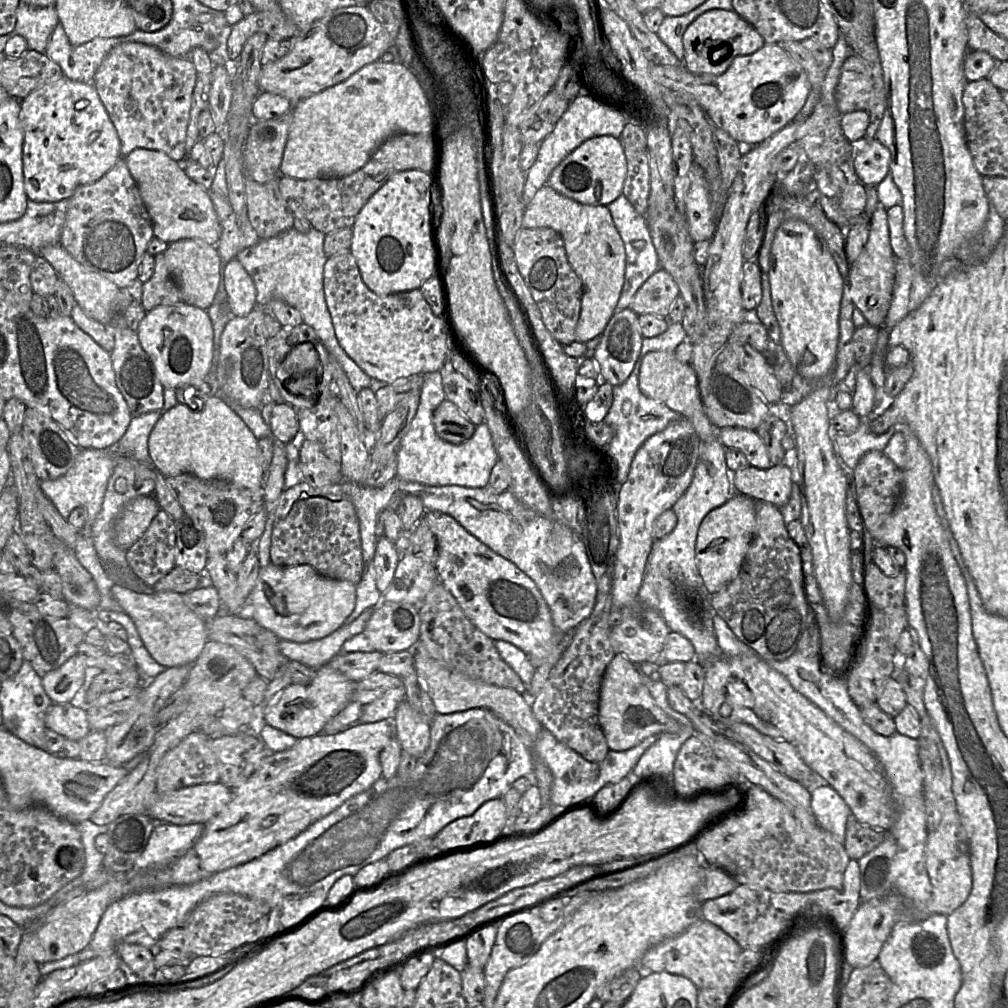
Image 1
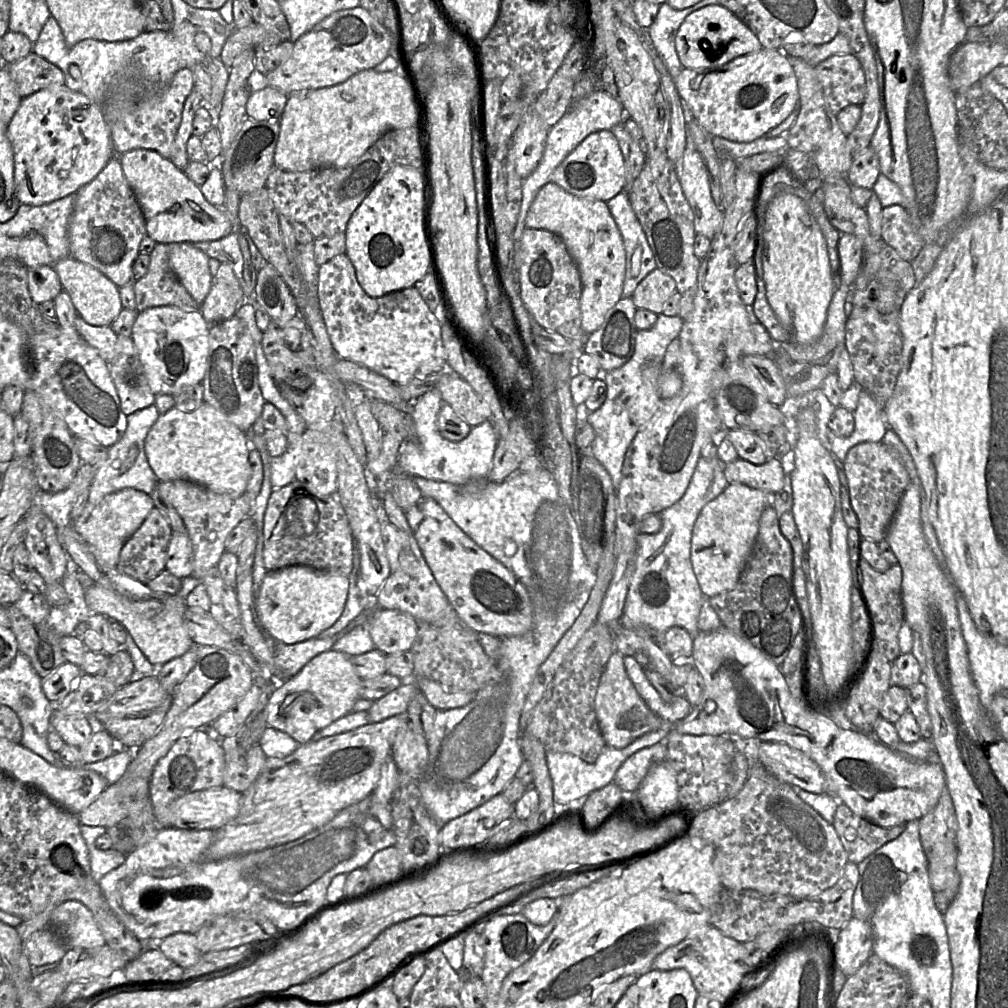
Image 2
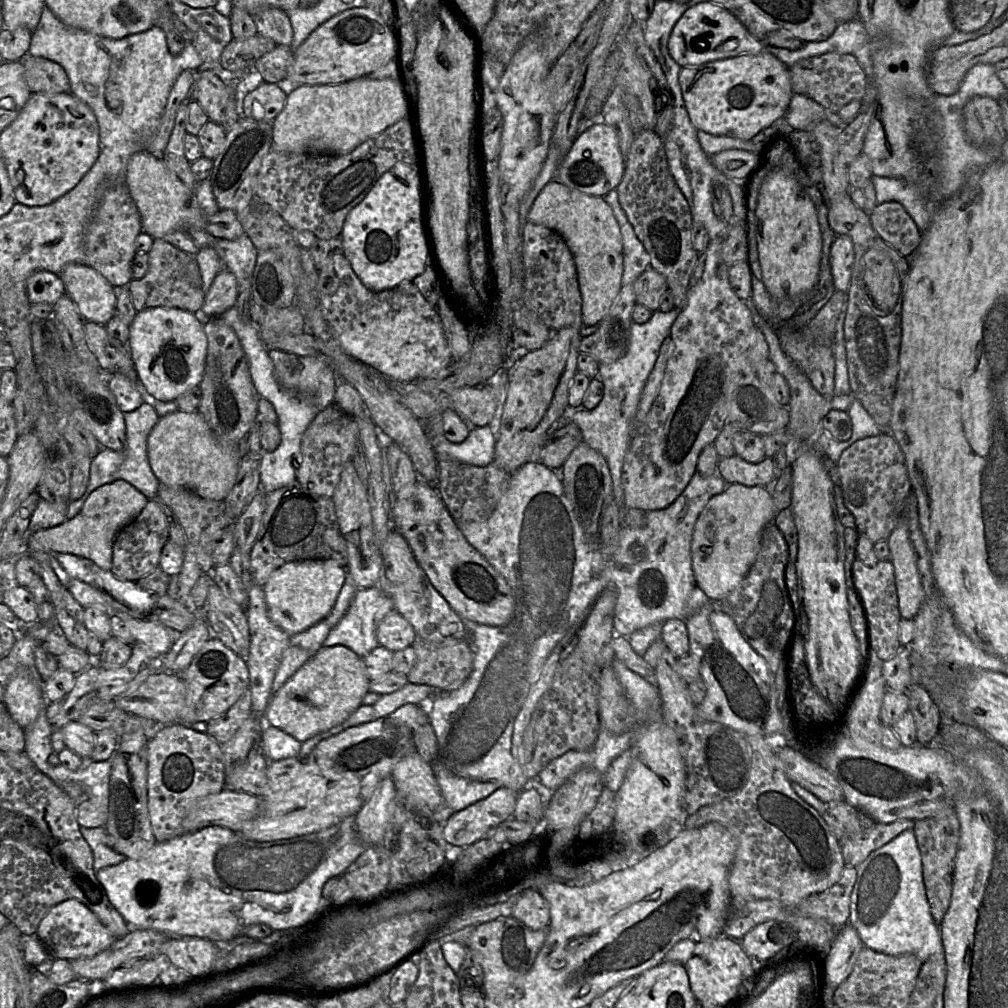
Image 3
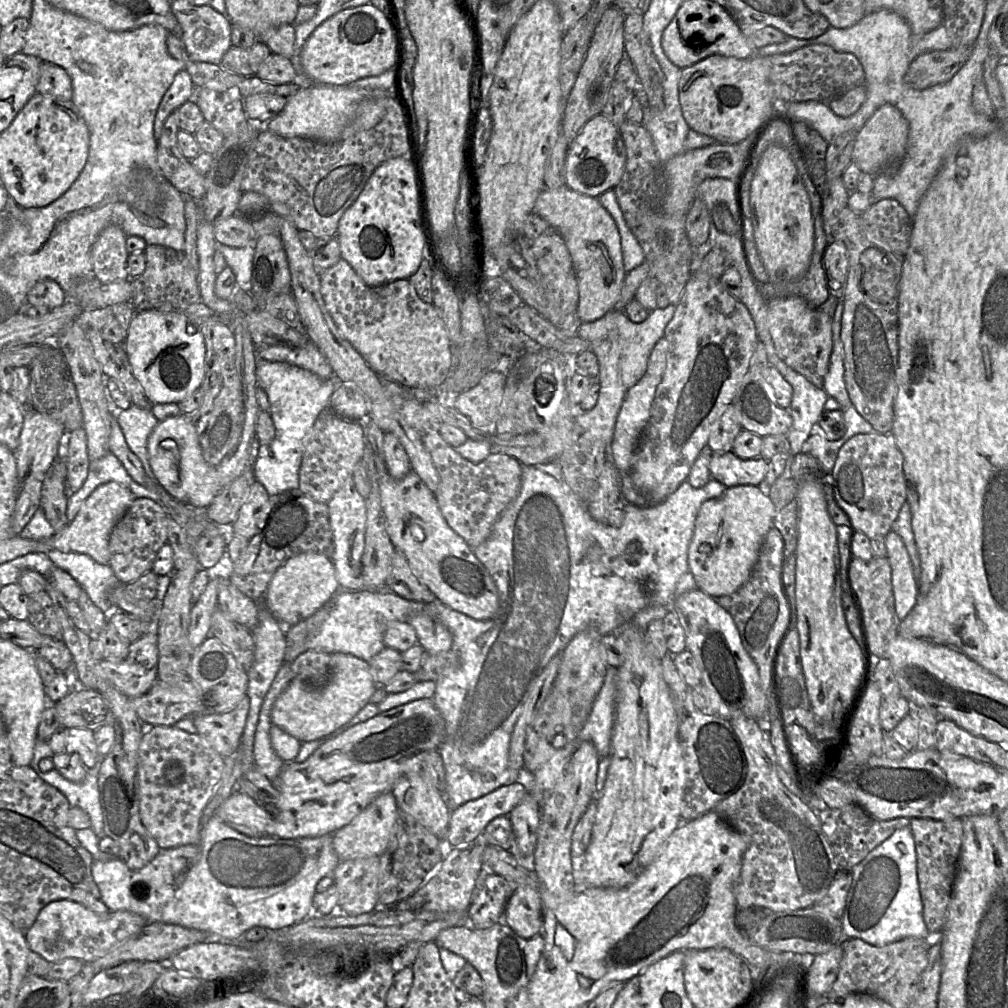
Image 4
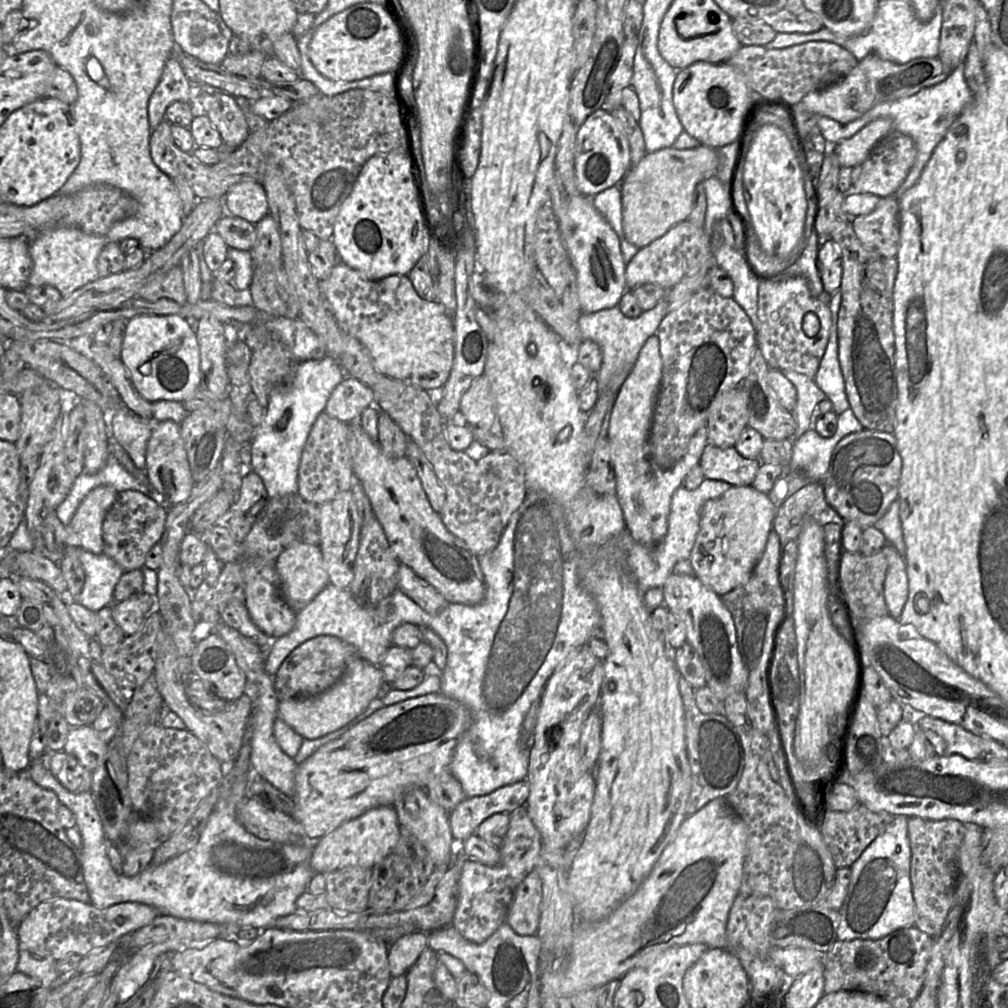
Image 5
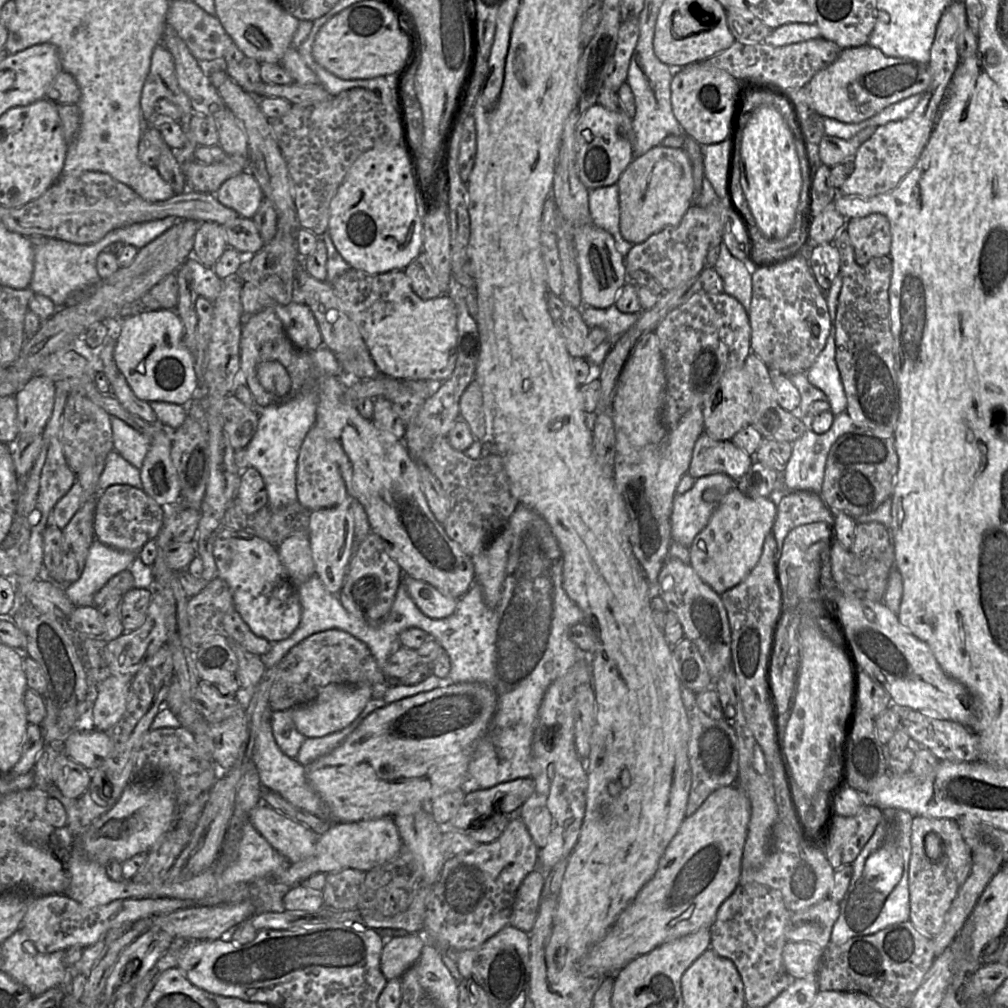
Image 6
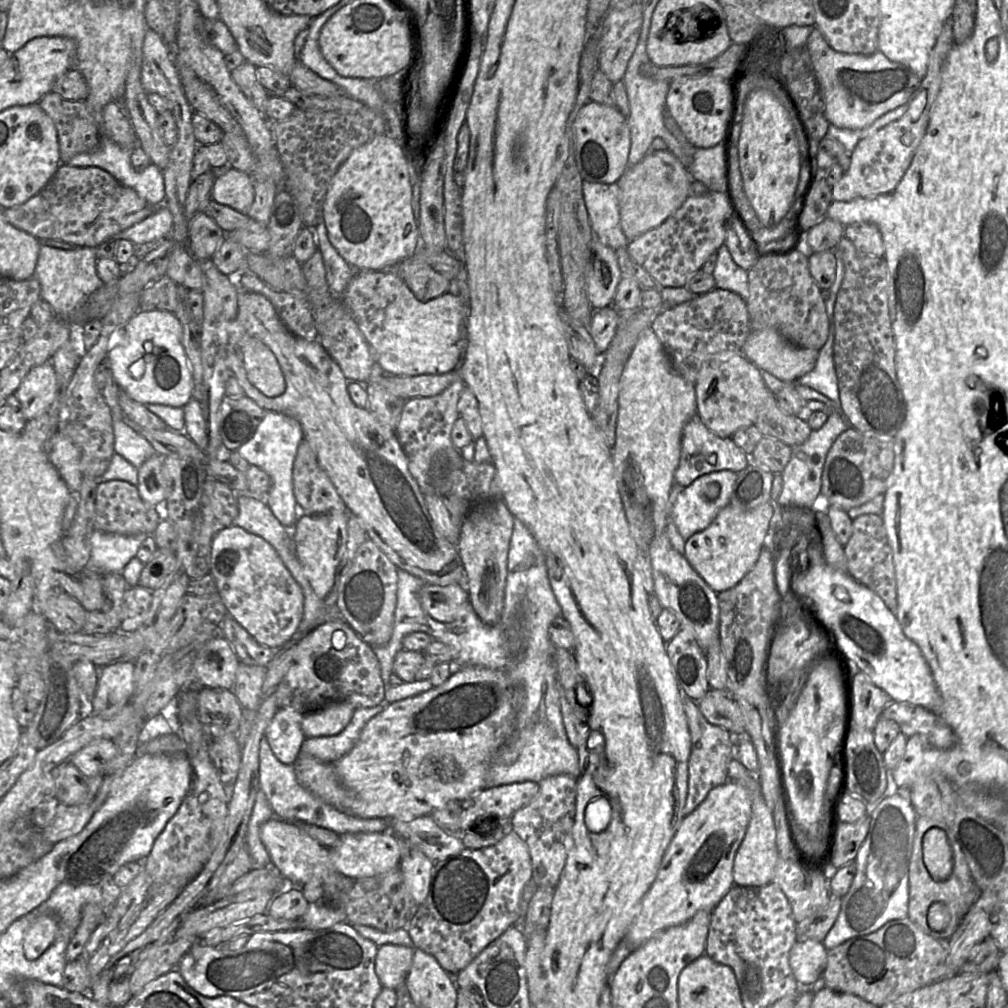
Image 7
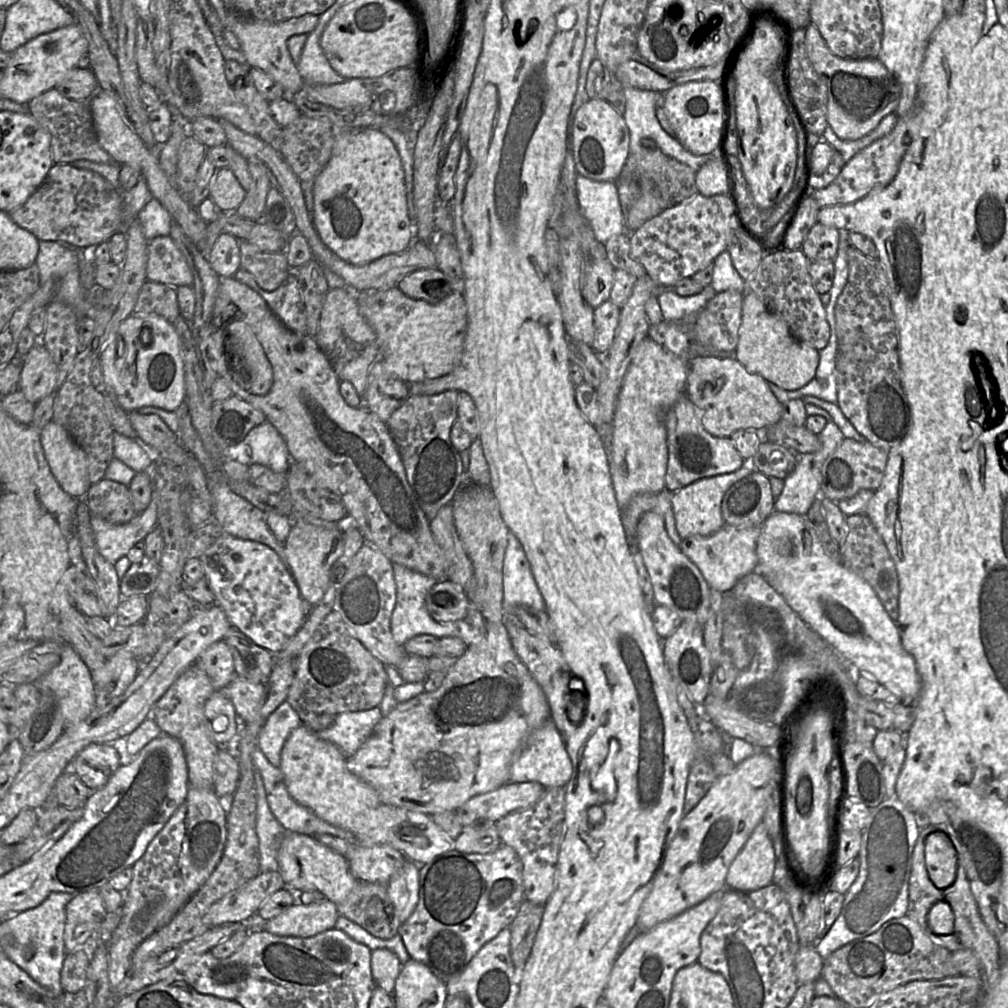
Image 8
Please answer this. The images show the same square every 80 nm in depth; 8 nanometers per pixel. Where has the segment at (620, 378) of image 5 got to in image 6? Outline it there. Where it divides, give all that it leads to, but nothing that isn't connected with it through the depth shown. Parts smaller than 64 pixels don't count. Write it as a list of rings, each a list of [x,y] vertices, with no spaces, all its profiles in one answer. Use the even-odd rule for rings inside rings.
[[[616,306],[599,309],[582,307],[581,316],[589,329],[598,327],[606,331],[612,345],[637,321],[640,313],[623,313]]]

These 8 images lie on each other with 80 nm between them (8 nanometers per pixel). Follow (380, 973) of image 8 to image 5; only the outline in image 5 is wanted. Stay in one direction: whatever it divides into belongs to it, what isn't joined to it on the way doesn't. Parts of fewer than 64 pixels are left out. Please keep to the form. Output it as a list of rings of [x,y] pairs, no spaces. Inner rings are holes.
[[[422,931],[406,934],[393,943],[387,953],[392,977],[404,975],[427,947],[427,933]]]

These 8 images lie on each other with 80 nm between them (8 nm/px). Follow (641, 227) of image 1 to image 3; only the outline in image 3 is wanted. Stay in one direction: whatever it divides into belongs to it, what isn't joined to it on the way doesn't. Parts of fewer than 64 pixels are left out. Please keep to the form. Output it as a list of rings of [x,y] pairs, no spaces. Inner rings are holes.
[[[616,189],[609,191],[603,199],[610,206],[621,232],[623,246],[623,275],[621,284],[622,286],[633,284],[650,267],[651,258],[627,219],[619,203]]]

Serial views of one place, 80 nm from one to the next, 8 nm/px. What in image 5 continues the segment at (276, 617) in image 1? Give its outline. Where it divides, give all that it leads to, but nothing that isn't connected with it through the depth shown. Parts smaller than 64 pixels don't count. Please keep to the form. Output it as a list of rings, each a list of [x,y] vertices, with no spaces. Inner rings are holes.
[[[292,543],[279,555],[275,567],[281,595],[295,611],[330,584],[319,546]]]

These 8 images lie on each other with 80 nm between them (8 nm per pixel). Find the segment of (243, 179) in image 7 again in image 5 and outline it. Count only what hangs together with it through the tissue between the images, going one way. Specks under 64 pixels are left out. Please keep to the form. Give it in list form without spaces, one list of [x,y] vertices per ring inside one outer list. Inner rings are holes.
[[[242,181],[227,190],[224,195],[226,214],[237,216],[257,224],[269,214],[266,192],[258,181]]]

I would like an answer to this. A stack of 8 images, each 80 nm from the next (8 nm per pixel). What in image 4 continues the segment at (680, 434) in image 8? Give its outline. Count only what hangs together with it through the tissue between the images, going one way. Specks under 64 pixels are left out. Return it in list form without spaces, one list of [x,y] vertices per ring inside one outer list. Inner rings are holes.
[[[733,451],[712,452],[709,470],[711,479],[721,482],[726,487],[758,486],[763,482],[768,471],[768,460],[761,456],[754,459],[742,459]]]

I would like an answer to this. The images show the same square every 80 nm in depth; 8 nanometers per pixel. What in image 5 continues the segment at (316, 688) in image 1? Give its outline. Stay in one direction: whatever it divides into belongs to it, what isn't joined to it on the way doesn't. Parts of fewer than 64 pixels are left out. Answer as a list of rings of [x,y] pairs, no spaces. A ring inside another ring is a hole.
[[[361,657],[353,659],[344,675],[323,693],[303,698],[291,698],[278,703],[281,718],[304,739],[314,740],[344,728],[362,714],[377,697],[384,683],[381,669]]]

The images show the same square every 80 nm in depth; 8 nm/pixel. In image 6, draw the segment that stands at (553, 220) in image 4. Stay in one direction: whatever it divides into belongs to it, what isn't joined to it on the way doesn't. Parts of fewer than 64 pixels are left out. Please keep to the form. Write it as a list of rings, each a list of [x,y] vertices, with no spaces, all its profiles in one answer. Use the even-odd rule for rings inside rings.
[[[593,223],[573,227],[582,307],[604,309],[613,306],[623,285],[629,280],[625,256],[617,250],[613,236],[604,229]]]

